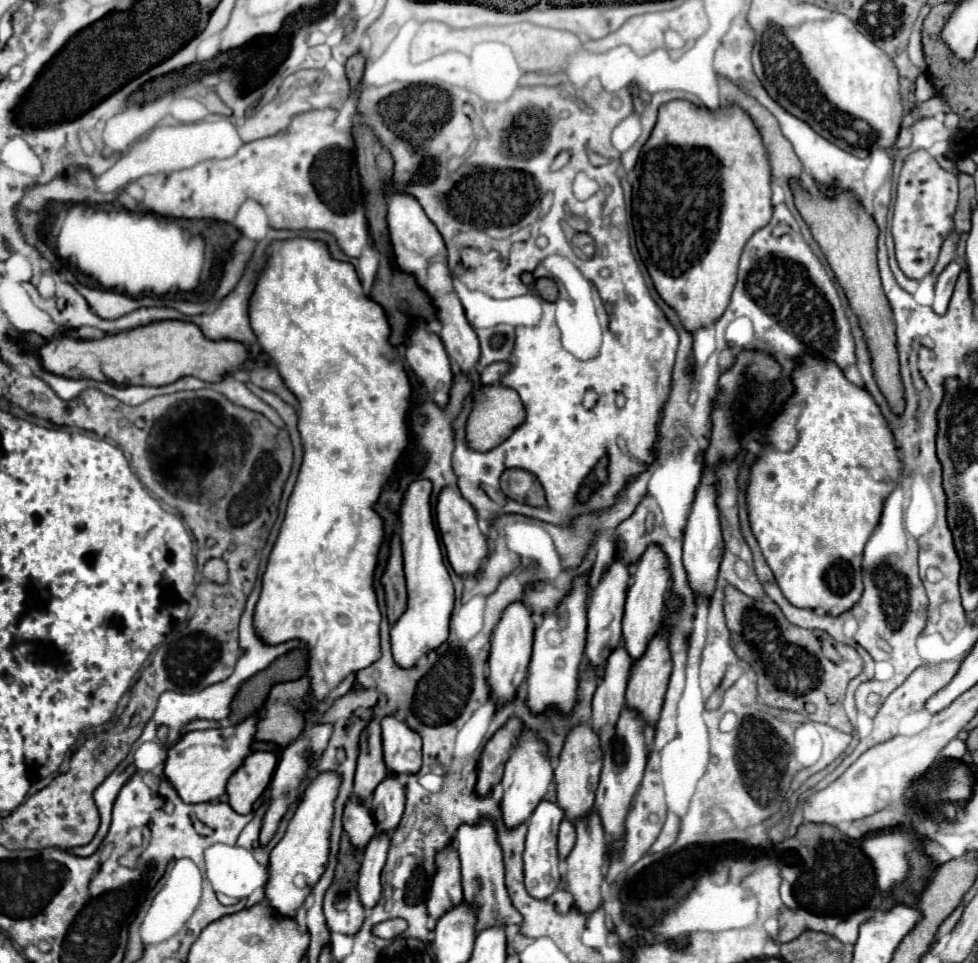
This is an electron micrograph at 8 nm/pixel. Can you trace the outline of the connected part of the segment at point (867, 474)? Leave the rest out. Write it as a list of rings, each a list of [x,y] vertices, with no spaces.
[[[802,353],[798,357],[798,363],[790,375],[792,383],[794,383],[794,395],[790,395],[784,405],[782,411],[762,429],[764,435],[764,445],[762,445],[762,455],[754,459],[754,463],[750,465],[750,475],[748,475],[748,487],[746,487],[746,505],[748,505],[748,521],[752,527],[752,533],[762,549],[762,555],[768,563],[768,567],[772,569],[778,587],[782,589],[784,597],[796,605],[796,607],[806,607],[806,609],[822,609],[830,615],[840,615],[844,611],[848,611],[858,597],[862,595],[862,551],[864,545],[868,541],[868,537],[872,535],[874,527],[878,525],[880,513],[882,513],[882,503],[884,499],[890,495],[890,491],[896,487],[896,479],[900,475],[900,459],[896,453],[896,445],[894,445],[894,437],[888,429],[886,419],[882,417],[878,405],[874,403],[872,395],[850,383],[842,369],[838,365],[834,365],[830,359],[820,359],[820,357],[812,357],[808,353]]]

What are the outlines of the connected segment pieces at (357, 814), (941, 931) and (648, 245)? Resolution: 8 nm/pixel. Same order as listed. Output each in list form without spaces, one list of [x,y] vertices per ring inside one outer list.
[[[354,799],[348,801],[348,805],[344,809],[342,825],[344,825],[346,835],[350,837],[350,843],[360,851],[376,835],[376,825],[374,825],[374,819],[370,817],[370,811],[366,809],[366,805],[362,805],[360,801],[354,801]]]
[[[958,907],[954,913],[950,913],[946,919],[944,919],[944,923],[938,927],[938,933],[936,933],[936,941],[942,937],[942,935],[946,935],[946,933],[950,933],[952,929],[954,929],[954,925],[958,923],[958,919],[962,917],[962,907]]]
[[[668,101],[660,107],[658,123],[648,143],[642,147],[628,181],[634,187],[632,225],[636,231],[636,247],[654,289],[676,311],[688,333],[716,323],[730,303],[746,241],[758,229],[766,227],[772,217],[770,165],[758,129],[754,129],[754,123],[742,109],[708,111],[690,101]]]

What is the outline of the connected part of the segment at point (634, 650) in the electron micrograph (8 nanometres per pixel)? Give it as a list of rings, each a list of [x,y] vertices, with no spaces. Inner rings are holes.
[[[652,545],[636,563],[634,585],[626,595],[626,607],[624,607],[624,619],[622,619],[622,647],[628,651],[632,661],[640,659],[646,653],[650,639],[662,627],[668,587],[670,587],[670,571],[666,569],[666,555],[656,545]]]

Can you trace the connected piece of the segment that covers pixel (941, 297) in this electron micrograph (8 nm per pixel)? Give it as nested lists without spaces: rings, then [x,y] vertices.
[[[952,261],[952,263],[940,273],[938,283],[936,283],[936,299],[934,299],[934,303],[932,303],[932,309],[934,309],[936,313],[940,313],[940,315],[946,313],[948,303],[950,303],[950,297],[952,297],[952,291],[954,291],[954,283],[956,283],[960,271],[962,271],[962,265],[956,263],[956,261]]]

